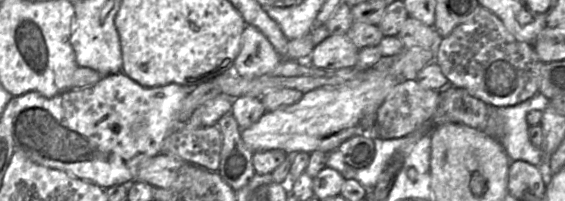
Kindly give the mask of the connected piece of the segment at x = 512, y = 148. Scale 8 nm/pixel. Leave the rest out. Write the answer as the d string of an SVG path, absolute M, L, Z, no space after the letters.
M538 93L531 99L514 106L497 107L497 115L504 119L504 135L499 141L511 161L523 160L544 169L545 154L534 146L529 138L527 113L534 108L543 108L549 100Z

